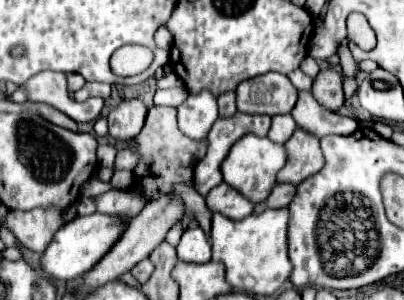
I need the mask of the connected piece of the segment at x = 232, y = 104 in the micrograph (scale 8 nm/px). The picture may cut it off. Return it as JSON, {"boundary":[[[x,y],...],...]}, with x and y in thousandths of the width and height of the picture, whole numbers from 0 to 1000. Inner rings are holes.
{"boundary":[[[579,303],[550,310],[550,317],[540,323],[540,370],[545,370],[545,390],[574,383],[579,363],[584,363],[584,317],[579,317]]]}

